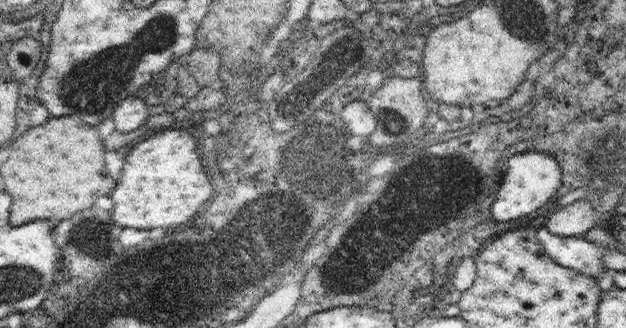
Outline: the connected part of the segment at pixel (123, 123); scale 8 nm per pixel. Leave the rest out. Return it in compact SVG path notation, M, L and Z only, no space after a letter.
M129 96L120 105L118 105L112 113L112 120L115 122L115 127L118 132L134 132L144 125L144 119L150 115L149 106L142 96Z

